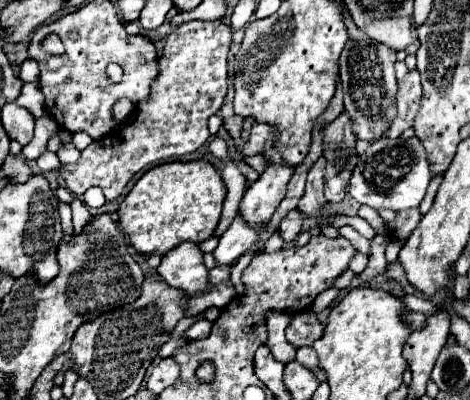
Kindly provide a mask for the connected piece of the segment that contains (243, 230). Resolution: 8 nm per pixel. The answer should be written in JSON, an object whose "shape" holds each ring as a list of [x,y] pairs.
{"shape":[[[238,214],[228,226],[228,230],[220,236],[220,244],[212,252],[216,258],[216,264],[218,266],[234,264],[238,256],[248,252],[260,240],[262,232],[264,232],[264,226],[252,226],[244,222],[244,218]]]}

